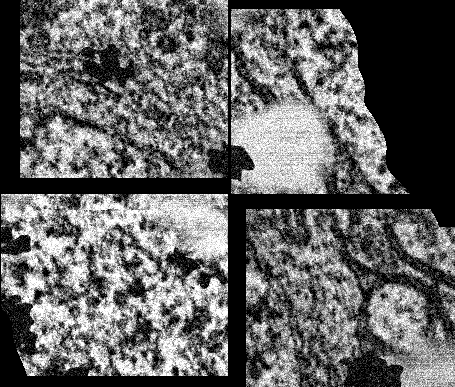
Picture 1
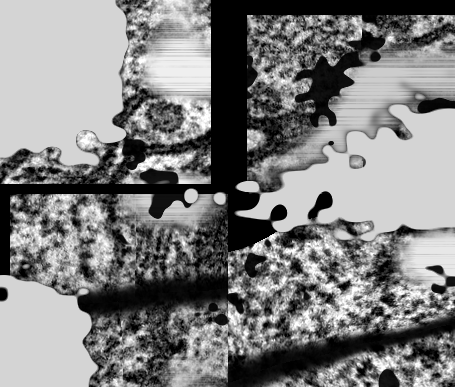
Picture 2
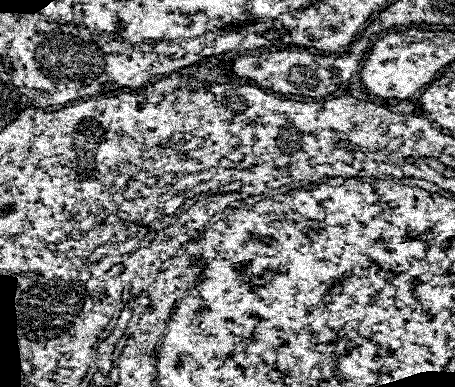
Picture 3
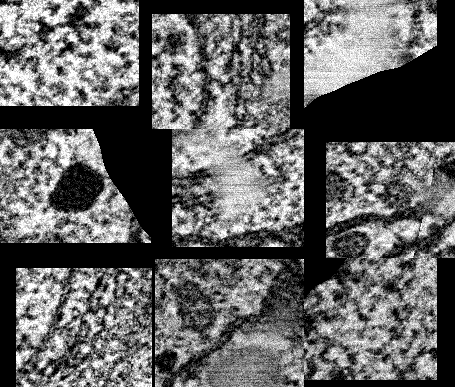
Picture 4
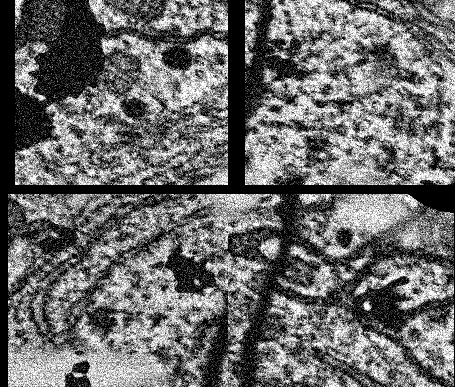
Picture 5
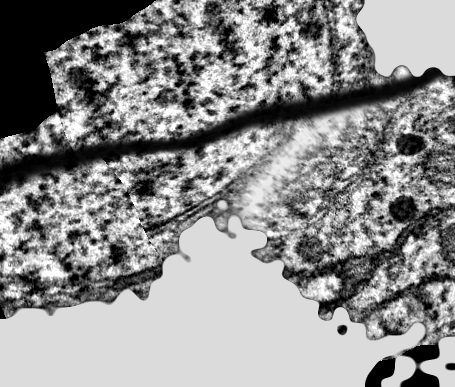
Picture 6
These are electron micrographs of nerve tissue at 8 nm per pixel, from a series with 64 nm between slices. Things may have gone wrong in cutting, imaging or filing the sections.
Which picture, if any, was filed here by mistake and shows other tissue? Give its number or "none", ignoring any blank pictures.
none

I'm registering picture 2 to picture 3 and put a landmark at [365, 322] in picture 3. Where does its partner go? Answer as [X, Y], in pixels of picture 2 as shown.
[361, 316]

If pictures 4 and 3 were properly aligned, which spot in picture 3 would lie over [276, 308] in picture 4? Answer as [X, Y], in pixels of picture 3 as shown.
[14, 102]

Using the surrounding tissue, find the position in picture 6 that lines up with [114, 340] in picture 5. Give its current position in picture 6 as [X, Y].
[288, 18]

